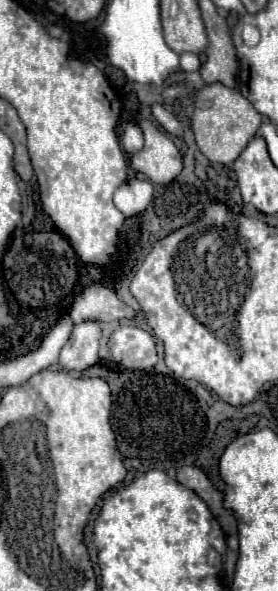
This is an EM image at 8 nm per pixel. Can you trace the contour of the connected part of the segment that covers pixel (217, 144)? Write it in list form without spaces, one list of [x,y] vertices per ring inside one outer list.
[[[212,83],[202,87],[194,97],[192,131],[196,135],[198,149],[208,157],[210,163],[232,167],[234,161],[244,151],[244,147],[248,145],[248,141],[258,133],[260,123],[262,123],[262,115],[236,89],[228,89],[220,83]]]

